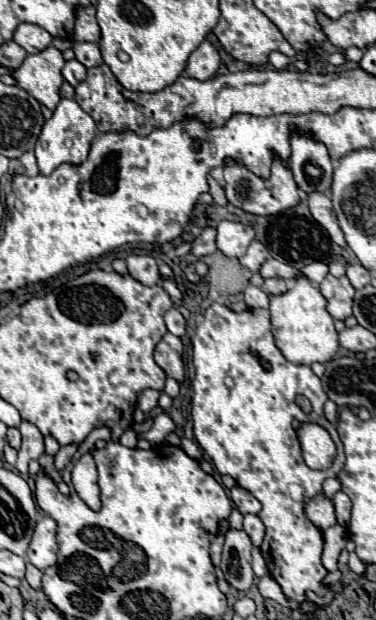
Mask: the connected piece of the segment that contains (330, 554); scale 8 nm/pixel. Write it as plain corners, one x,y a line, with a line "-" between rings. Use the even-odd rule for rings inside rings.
336,524
330,526
330,530
324,530
324,554
322,554
322,564
326,566
326,570
334,572
338,568
338,556
340,552
346,548
348,536
346,536
346,528

